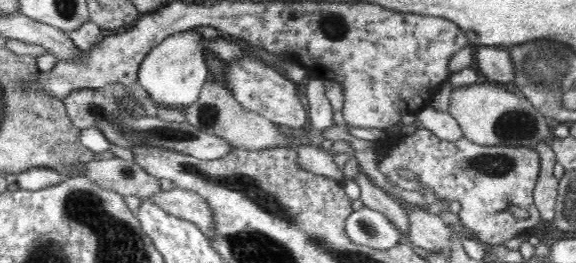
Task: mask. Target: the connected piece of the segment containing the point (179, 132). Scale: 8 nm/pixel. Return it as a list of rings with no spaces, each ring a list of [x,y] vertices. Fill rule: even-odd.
[[[93,88],[74,90],[74,92],[71,92],[62,100],[64,101],[68,116],[72,119],[72,124],[76,128],[83,131],[85,128],[96,127],[108,141],[116,144],[116,146],[122,146],[122,148],[129,148],[131,150],[135,146],[152,145],[162,149],[189,154],[205,161],[222,158],[222,156],[230,154],[235,149],[224,138],[206,134],[204,131],[194,128],[188,121],[169,122],[145,114],[125,114],[119,108],[118,103],[108,95],[108,91],[102,88],[98,88],[98,90]]]

